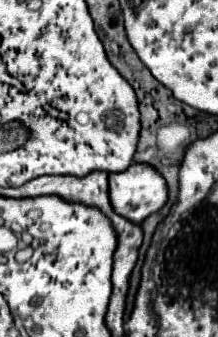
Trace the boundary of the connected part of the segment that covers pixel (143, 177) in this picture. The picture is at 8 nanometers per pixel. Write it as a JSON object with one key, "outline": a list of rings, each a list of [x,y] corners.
{"outline":[[[131,164],[127,172],[117,172],[115,176],[109,176],[109,202],[119,216],[131,220],[133,224],[139,224],[167,202],[167,188],[163,180],[155,176],[155,168]]]}

